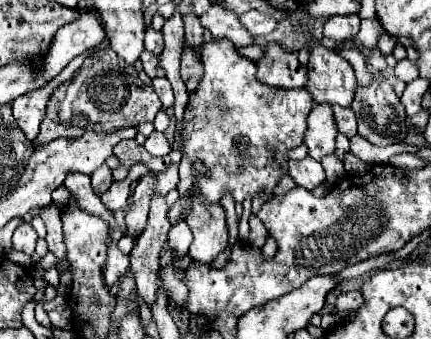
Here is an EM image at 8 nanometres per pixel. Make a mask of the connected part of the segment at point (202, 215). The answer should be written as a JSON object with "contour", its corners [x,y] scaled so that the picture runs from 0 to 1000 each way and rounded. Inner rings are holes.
{"contour":[[[457,587],[457,599],[448,605],[448,634],[439,634],[434,646],[448,681],[448,717],[439,752],[452,770],[490,776],[508,746],[527,735],[522,622],[513,605],[485,611],[485,622],[476,622],[476,611],[466,611],[462,593],[466,587]]]}

